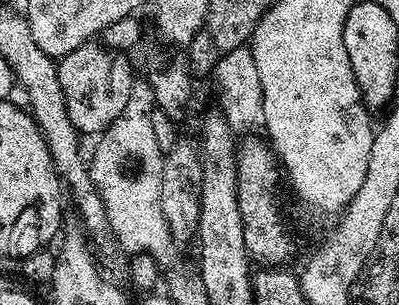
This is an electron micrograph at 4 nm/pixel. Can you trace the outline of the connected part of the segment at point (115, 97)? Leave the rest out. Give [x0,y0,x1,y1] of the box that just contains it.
[58,42,131,134]

